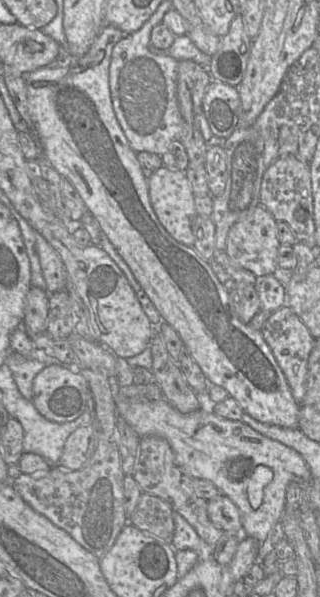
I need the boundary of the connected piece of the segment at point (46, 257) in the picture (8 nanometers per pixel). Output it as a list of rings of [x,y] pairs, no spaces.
[[[35,231],[35,248],[39,258],[46,291],[50,294],[66,287],[64,264],[47,240]]]

